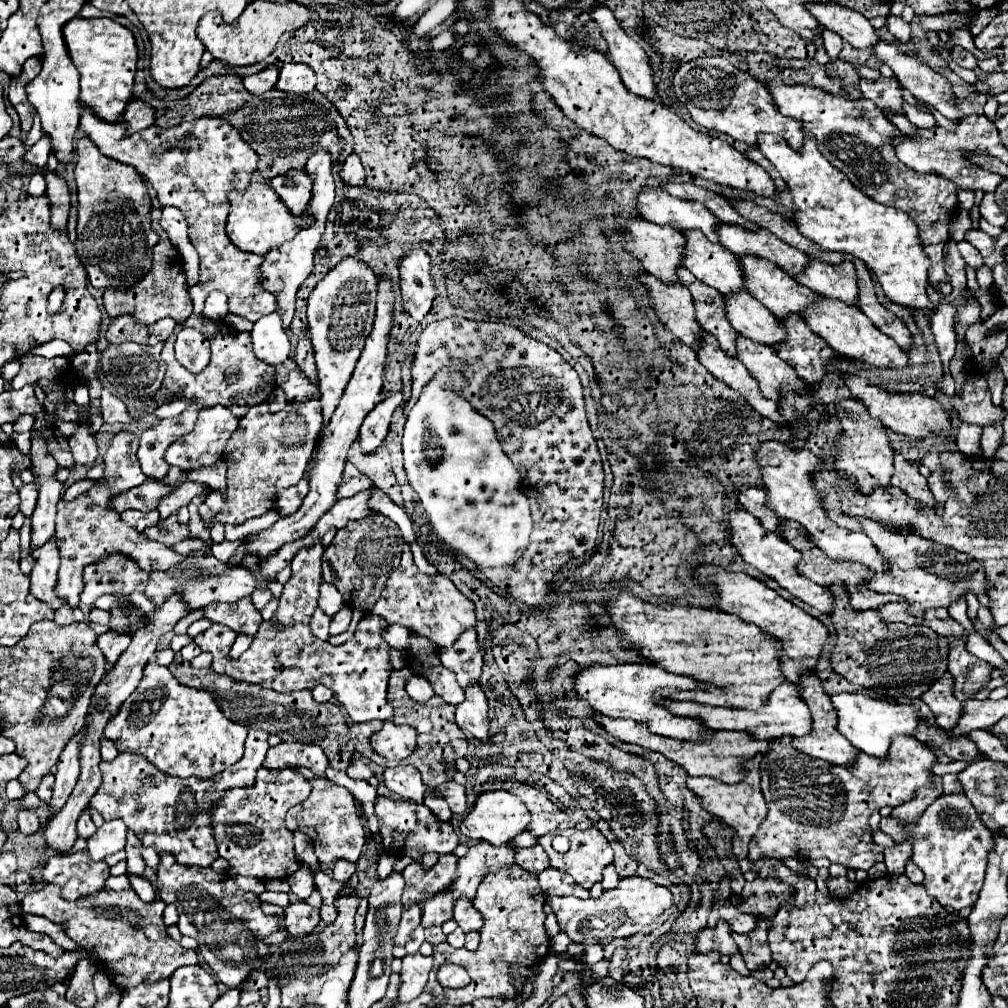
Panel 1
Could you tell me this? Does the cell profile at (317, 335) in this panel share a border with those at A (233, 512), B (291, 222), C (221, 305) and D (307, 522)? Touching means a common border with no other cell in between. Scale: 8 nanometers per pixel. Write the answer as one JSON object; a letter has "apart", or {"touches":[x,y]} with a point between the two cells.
{"A":{"touches":[321,411]},"B":"apart","C":"apart","D":{"touches":[360,354]}}

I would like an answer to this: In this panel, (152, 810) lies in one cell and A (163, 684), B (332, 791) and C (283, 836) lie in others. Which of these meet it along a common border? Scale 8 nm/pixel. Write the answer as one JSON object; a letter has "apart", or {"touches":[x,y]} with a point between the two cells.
{"A":{"touches":[191,775]},"B":"apart","C":{"touches":[218,801]}}

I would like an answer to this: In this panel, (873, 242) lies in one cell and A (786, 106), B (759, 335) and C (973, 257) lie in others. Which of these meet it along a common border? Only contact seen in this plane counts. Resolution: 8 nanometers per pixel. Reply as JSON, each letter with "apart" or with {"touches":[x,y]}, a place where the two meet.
{"A":{"touches":[876,201]},"B":"apart","C":"apart"}

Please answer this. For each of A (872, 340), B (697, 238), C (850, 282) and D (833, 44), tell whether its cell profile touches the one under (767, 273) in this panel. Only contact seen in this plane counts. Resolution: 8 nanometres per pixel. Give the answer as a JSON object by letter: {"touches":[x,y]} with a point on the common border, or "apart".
{"A":{"touches":[810,304]},"B":{"touches":[743,273]},"C":{"touches":[806,286]},"D":"apart"}

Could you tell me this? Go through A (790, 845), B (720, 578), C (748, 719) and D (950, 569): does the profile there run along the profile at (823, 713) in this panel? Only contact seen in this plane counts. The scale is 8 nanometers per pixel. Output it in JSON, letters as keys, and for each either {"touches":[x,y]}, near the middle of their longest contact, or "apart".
{"A":{"touches":[822,758]},"B":{"touches":[802,674]},"C":{"touches":[810,713]},"D":"apart"}

